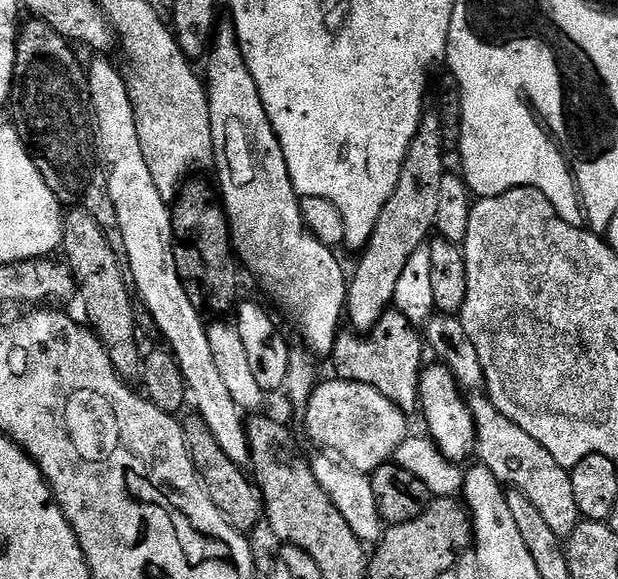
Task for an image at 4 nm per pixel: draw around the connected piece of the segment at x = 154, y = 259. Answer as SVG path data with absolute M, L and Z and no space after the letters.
M107 57L97 58L100 59L86 70L88 91L92 97L94 133L99 157L106 167L110 200L114 200L114 212L118 212L118 232L124 241L126 270L131 285L139 301L141 298L145 308L152 313L161 336L168 341L167 349L180 366L191 405L192 402L196 405L195 413L206 420L206 428L214 432L214 440L218 440L226 456L230 456L234 464L247 467L250 462L250 444L246 418L240 406L234 404L234 396L230 396L222 375L218 373L214 355L210 352L208 326L200 319L192 303L193 295L188 294L179 279L178 264L172 251L172 212L169 203L158 196L158 188L154 188L154 180L150 177L150 168L146 168L142 144L138 144L138 124L125 75L119 74L104 59Z

